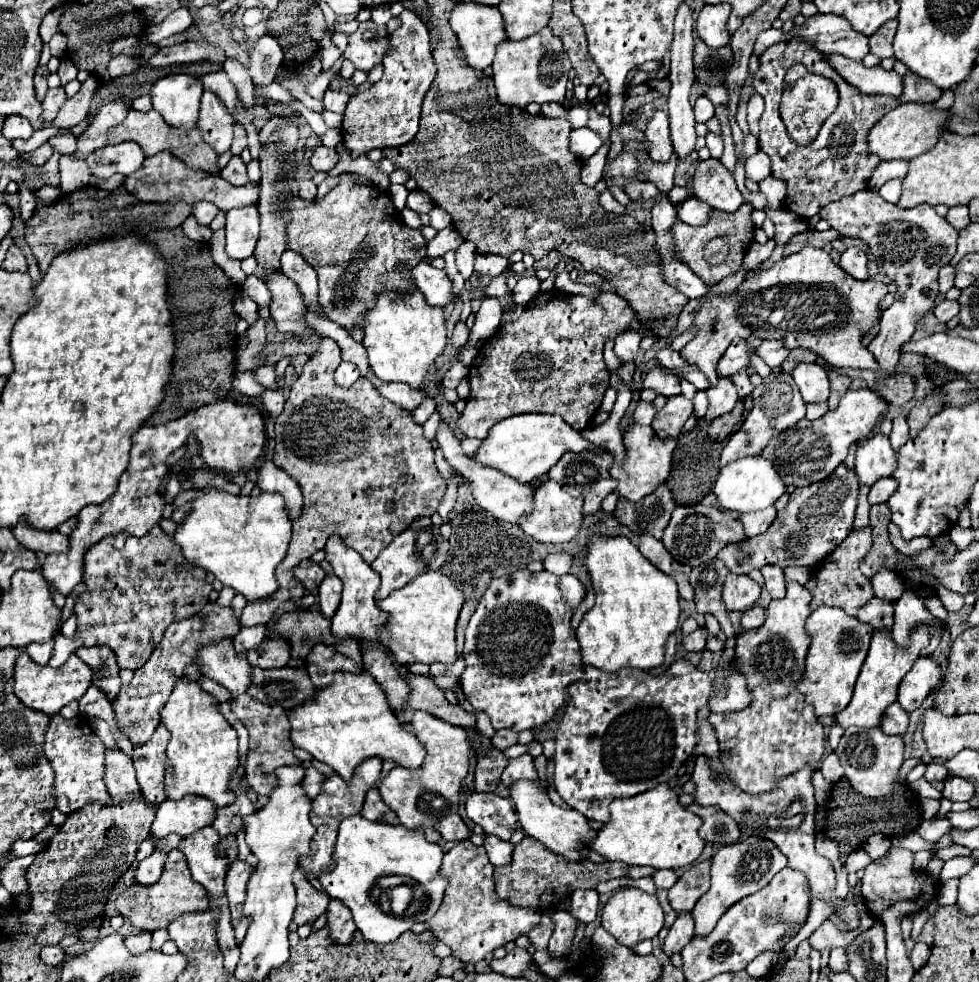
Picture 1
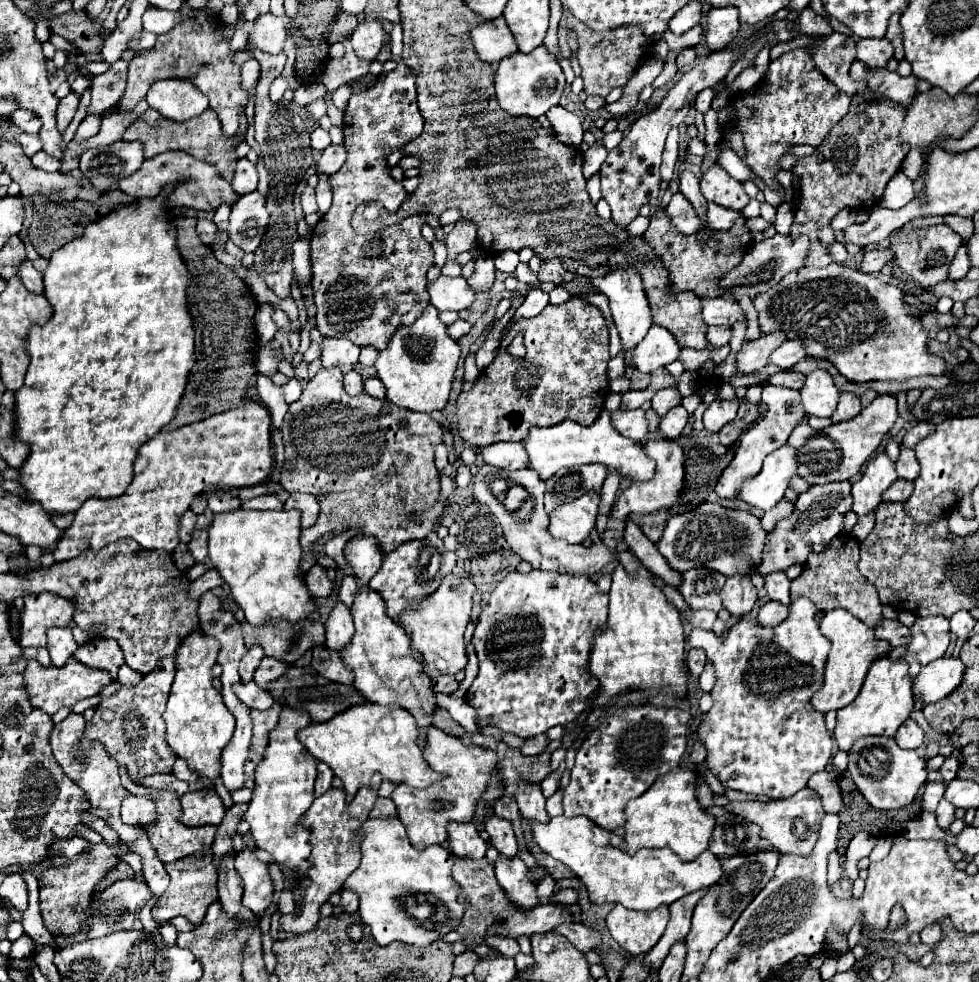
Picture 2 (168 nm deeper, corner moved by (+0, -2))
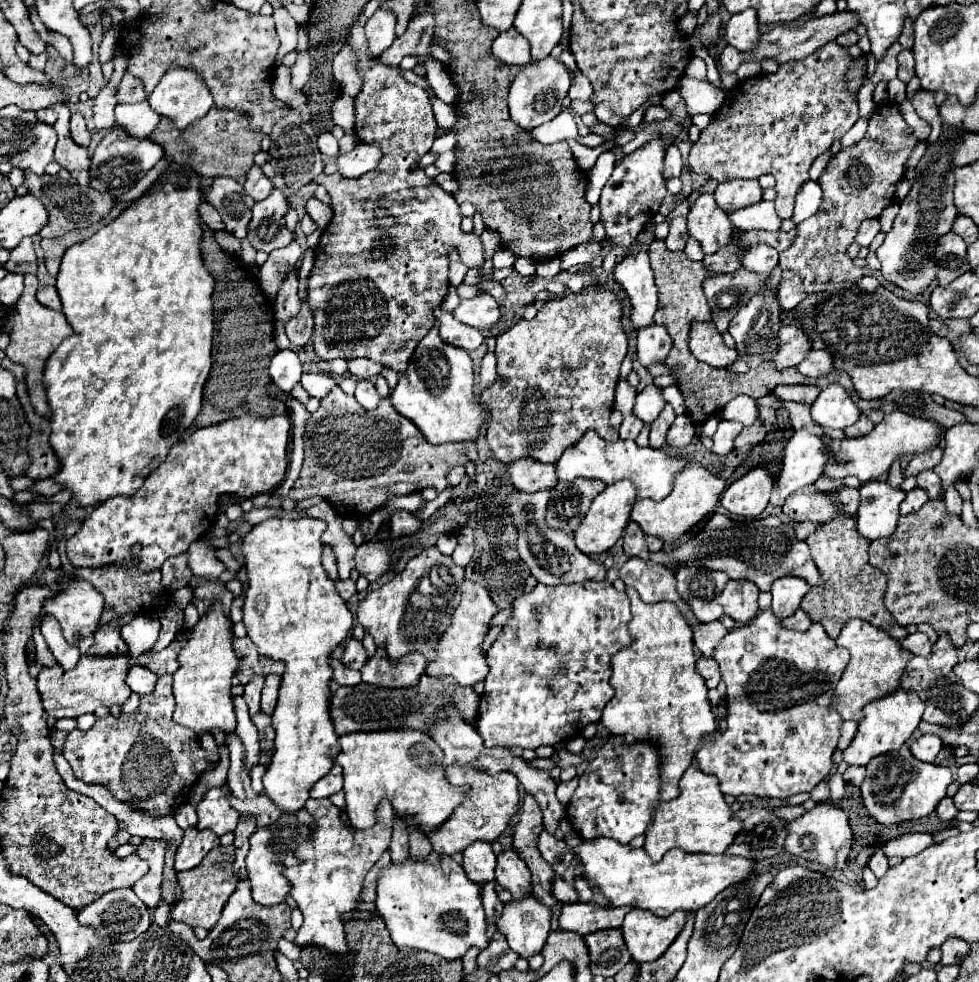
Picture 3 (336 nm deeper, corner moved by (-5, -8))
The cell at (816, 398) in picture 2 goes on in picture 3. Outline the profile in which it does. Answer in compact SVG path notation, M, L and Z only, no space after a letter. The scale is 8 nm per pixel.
M833 383L819 393L817 401L813 403L811 415L821 427L845 429L861 417L861 411L851 401L847 391L839 383Z

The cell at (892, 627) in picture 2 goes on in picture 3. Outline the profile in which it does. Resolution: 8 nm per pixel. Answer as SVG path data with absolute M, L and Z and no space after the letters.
M913 633L913 635L909 635L909 637L905 637L901 641L901 647L911 651L913 655L927 657L931 653L931 649L933 649L933 643L929 641L929 637L925 633Z

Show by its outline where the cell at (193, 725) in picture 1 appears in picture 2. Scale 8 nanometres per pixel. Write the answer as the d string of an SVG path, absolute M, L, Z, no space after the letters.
M198 629L184 639L176 653L176 677L162 715L166 721L166 743L180 759L186 759L188 767L198 775L198 779L206 779L210 783L208 789L216 787L216 779L220 777L222 749L234 735L234 717L226 709L222 695L212 687L212 667L216 663L218 649L220 643L202 635Z

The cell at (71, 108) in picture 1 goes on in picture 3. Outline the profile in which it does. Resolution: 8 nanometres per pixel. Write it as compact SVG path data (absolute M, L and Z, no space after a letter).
M125 73L119 91L117 91L117 103L141 103L147 99L142 81L129 73Z

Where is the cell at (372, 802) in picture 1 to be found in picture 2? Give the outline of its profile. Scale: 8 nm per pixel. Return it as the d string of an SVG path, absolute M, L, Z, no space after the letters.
M378 797L370 811L370 817L394 817L394 815L396 815L396 805L392 799L386 797Z

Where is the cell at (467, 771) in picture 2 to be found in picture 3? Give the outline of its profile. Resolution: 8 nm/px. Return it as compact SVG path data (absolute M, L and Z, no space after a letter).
M479 769L479 773L469 773L469 781L471 791L467 795L467 799L457 807L457 811L433 833L429 833L429 841L433 845L433 851L439 855L455 855L455 853L463 853L463 849L467 849L473 841L487 841L487 843L495 843L499 839L499 835L509 827L511 817L517 813L517 803L519 803L519 781L517 777L513 777L513 773L497 773L497 775L487 775Z

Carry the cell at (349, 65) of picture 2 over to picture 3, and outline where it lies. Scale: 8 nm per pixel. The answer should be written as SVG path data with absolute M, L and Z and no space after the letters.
M421 9L417 17L409 23L407 31L393 41L393 45L381 53L381 61L387 65L399 65L403 57L423 57L433 59L429 45L433 41L433 13L429 9Z

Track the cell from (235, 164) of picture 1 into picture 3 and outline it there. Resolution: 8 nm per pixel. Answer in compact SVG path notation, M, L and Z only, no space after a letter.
M253 167L249 173L247 173L247 181L245 181L245 193L249 197L253 197L255 201L261 201L265 197L269 197L269 193L273 191L273 185L271 181L263 175L261 167Z

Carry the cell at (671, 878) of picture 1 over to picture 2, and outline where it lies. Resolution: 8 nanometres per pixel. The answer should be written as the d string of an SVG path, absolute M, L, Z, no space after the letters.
M584 815L550 817L548 823L530 819L526 825L544 853L570 867L582 879L588 887L590 901L596 905L622 903L628 909L648 911L660 905L670 905L702 887L710 887L722 875L720 861L710 851L704 851L698 859L688 863L672 855L670 849L640 849L630 855L626 853L621 837L598 827Z

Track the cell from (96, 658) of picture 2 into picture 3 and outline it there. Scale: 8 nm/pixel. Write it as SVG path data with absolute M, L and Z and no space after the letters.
M127 613L119 619L113 619L111 623L105 623L95 633L95 643L91 645L91 655L123 655L127 653L127 643L121 639L119 629L123 623L129 623L135 615Z

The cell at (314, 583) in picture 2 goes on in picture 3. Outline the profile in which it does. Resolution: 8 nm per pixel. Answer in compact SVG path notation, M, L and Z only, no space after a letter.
M347 579L347 581L337 581L337 591L341 597L345 597L345 601L349 601L355 593L357 593L357 587L355 587L355 581Z

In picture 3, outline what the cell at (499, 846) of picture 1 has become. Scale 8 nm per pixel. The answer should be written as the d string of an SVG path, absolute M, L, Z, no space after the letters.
M527 895L521 901L509 901L497 929L507 935L509 947L523 959L531 959L541 953L549 935L551 909L537 901L537 897Z

